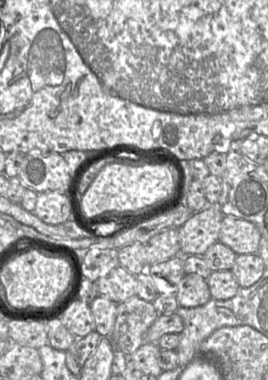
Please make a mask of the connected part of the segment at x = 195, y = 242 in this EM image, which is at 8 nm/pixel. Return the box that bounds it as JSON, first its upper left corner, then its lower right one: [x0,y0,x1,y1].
[178,203,223,255]

